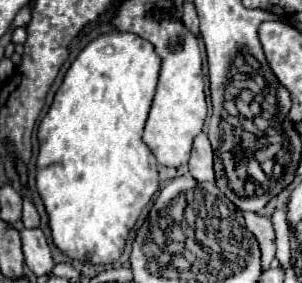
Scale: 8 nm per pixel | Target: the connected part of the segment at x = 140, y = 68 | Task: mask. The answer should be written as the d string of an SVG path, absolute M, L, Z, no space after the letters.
M111 31L105 35L99 35L95 41L91 41L79 55L77 59L71 63L71 67L67 69L61 87L57 89L53 103L47 111L47 115L41 119L39 129L37 129L37 139L39 139L39 155L35 161L37 173L35 173L35 181L37 181L37 191L43 199L47 217L49 217L49 229L51 229L51 239L55 243L55 247L59 251L63 251L67 257L77 259L77 261L85 261L85 263L93 263L93 265L115 265L125 249L129 231L135 227L141 211L145 209L145 205L151 201L151 197L155 195L155 191L159 189L159 175L157 175L157 161L153 157L153 153L149 151L149 147L141 141L141 133L149 115L149 107L155 95L155 87L157 87L157 77L159 77L159 69L161 69L161 59L157 59L157 53L153 51L153 45L133 33L119 33L119 31Z

